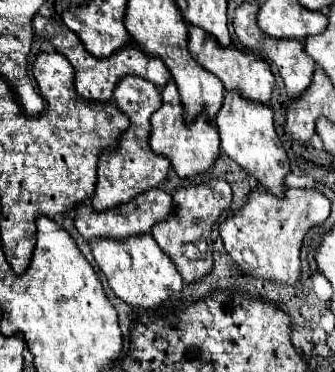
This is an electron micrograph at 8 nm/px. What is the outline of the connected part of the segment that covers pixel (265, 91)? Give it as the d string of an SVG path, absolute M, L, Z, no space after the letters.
M188 26L188 32L190 32L188 50L190 50L192 58L202 68L206 68L214 76L218 76L226 90L238 90L244 98L254 100L254 102L262 102L262 104L270 102L270 94L274 90L274 76L272 76L272 70L266 60L262 60L258 54L240 50L236 46L218 46L218 40L202 28Z

